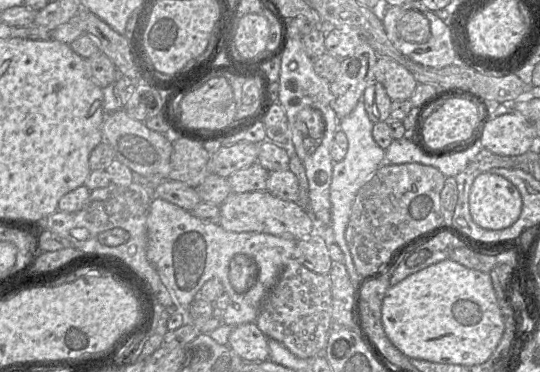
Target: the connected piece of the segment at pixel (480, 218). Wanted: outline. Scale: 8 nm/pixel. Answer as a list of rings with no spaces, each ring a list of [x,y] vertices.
[[[484,172],[471,186],[469,209],[478,226],[502,230],[512,226],[520,217],[522,197],[517,187],[503,176]]]

